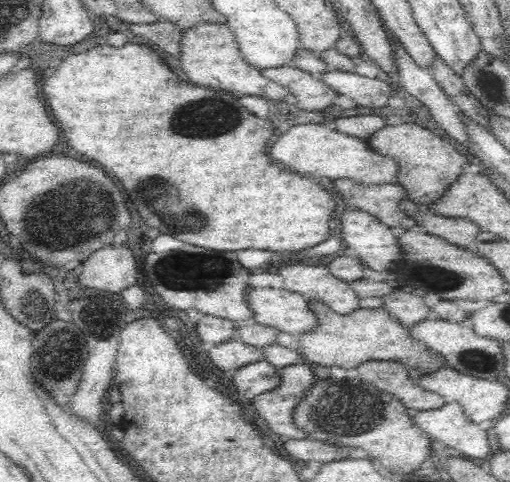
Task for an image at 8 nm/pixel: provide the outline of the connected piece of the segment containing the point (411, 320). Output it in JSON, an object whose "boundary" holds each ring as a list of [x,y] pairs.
{"boundary":[[[393,291],[382,299],[384,306],[359,308],[345,315],[337,313],[325,302],[310,300],[309,304],[317,314],[321,327],[313,333],[298,336],[299,349],[307,363],[315,362],[327,366],[335,364],[355,369],[359,364],[368,361],[394,361],[407,366],[409,374],[414,378],[421,378],[447,366],[445,355],[417,339],[411,331],[411,328],[425,321],[431,313],[431,305],[427,305],[425,296],[412,291]]]}

